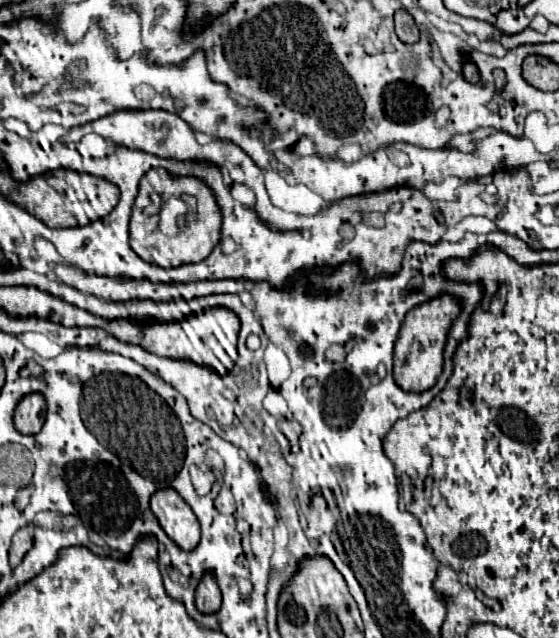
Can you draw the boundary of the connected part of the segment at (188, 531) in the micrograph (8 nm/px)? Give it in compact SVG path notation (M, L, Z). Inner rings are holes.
M172 488L156 492L156 496L152 496L150 500L150 508L158 518L162 530L176 546L180 546L186 552L198 546L200 542L198 520L194 512L188 508L188 504L178 496L178 492L172 492Z

